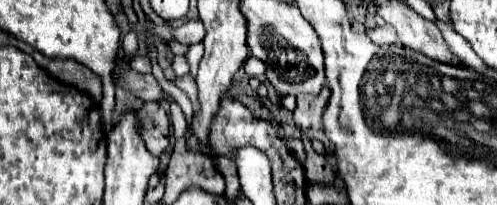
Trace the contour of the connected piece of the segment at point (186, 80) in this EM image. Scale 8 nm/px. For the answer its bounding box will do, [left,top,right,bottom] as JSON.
[174,73,196,105]

